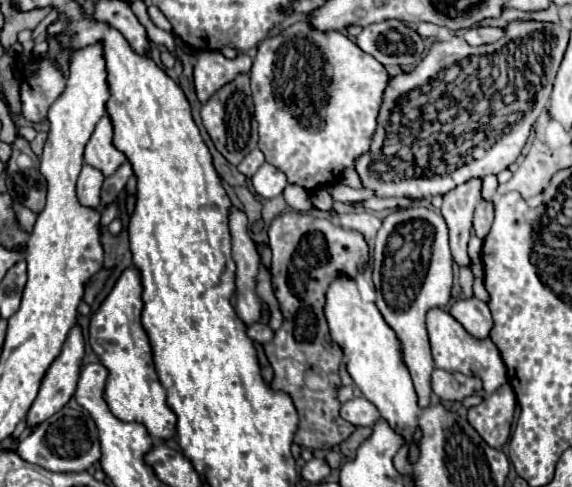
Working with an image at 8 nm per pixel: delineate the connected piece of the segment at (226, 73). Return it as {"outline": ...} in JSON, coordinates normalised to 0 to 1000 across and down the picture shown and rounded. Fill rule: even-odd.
{"outline":[[[358,103],[348,107],[348,123],[341,131],[341,185],[351,209],[362,209],[372,189],[379,189],[390,172],[404,168],[414,152],[439,144],[439,119],[432,111],[418,111],[411,123],[393,119],[386,107]]]}

